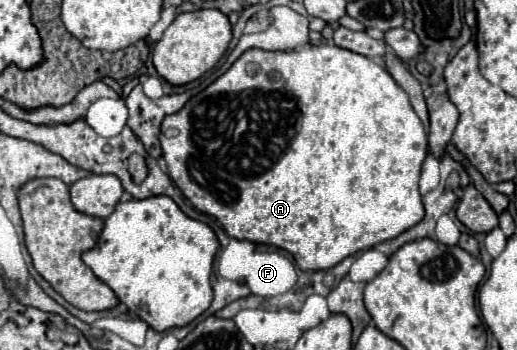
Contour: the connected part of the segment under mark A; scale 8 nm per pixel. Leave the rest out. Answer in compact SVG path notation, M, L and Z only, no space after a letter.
M309 45L299 51L295 49L277 53L247 51L247 55L241 55L235 61L235 67L231 67L231 71L223 73L205 91L191 97L181 111L177 111L175 115L167 115L161 125L159 139L171 181L183 191L183 195L191 201L195 209L217 217L223 223L227 235L233 239L273 245L291 253L295 265L303 271L331 269L349 255L397 237L399 233L415 227L425 217L419 193L419 177L421 165L427 157L427 133L421 119L415 115L407 93L395 83L385 67L373 63L369 57L341 49L337 45Z

